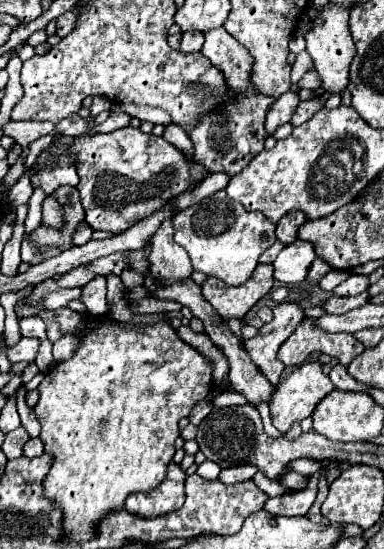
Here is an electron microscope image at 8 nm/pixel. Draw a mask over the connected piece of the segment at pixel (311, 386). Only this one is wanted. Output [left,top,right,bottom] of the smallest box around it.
[270,362,336,434]

